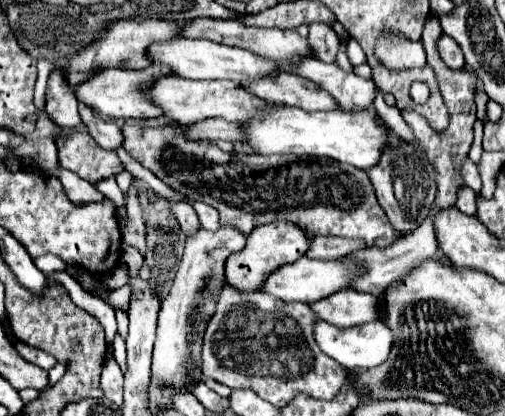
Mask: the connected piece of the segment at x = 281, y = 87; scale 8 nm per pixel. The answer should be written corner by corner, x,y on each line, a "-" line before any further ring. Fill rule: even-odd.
283,72
279,78
271,78
271,82
255,82
255,86
247,86
247,84
243,86
255,92
255,96
267,100
269,104
297,106
305,112
339,108
337,100
329,92
325,92
311,80
289,72

